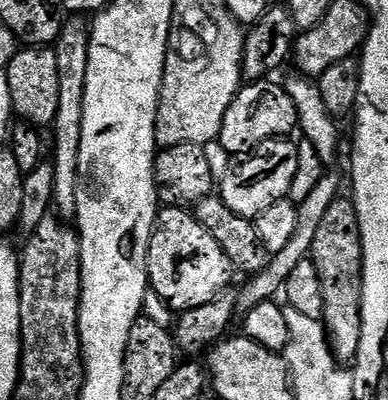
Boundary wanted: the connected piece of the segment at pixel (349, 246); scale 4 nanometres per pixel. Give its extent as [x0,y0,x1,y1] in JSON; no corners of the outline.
[310,196,364,363]

